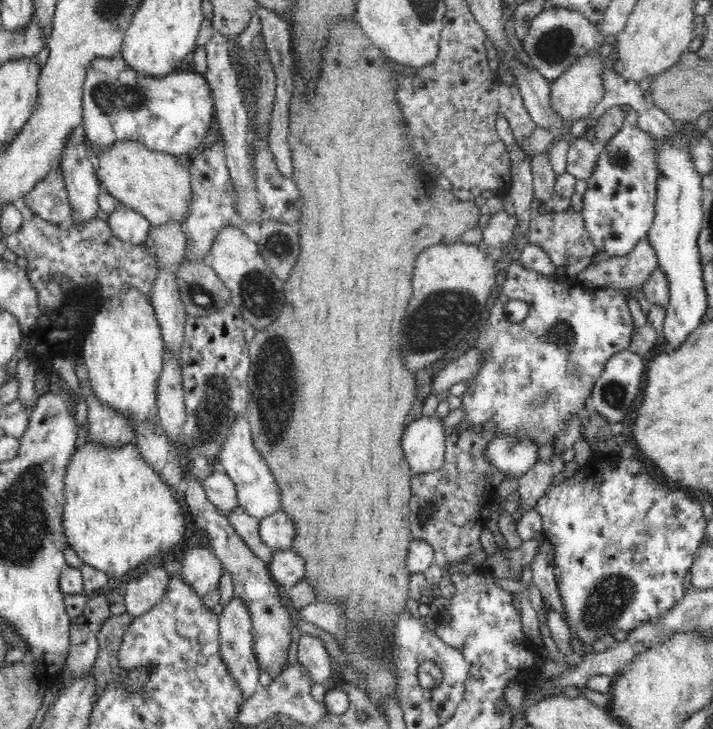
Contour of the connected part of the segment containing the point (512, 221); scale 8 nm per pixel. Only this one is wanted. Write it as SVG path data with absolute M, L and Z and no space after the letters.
M505 210L490 216L488 224L482 230L482 246L496 260L504 256L504 248L516 230L516 215L510 215Z

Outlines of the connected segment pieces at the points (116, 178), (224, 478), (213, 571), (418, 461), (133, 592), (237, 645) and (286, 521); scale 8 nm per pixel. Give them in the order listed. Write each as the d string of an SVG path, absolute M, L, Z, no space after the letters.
M118 141L98 154L99 183L124 206L146 217L152 227L182 223L191 203L191 174L174 155L150 150L138 141Z
M216 469L203 480L206 496L224 514L232 513L238 506L234 481L222 469Z
M196 545L187 547L179 572L180 577L203 598L219 588L223 571L222 561L210 546Z
M419 416L405 428L401 440L412 475L431 473L442 468L447 434L438 416Z
M160 565L128 583L124 596L126 614L139 617L152 610L163 599L170 579L168 572Z
M234 594L227 605L219 611L220 650L222 659L228 665L228 671L236 679L236 685L242 689L244 700L250 698L259 688L260 667L254 655L254 637L252 619L242 597Z
M278 510L260 522L258 531L270 549L285 551L292 547L296 528L294 520L284 510Z

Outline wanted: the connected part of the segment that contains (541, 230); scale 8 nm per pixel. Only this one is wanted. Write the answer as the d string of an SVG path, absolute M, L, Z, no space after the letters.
M573 210L563 213L552 212L544 214L543 220L537 219L536 215L539 215L537 211L531 213L528 241L542 248L554 266L565 267L578 262L581 258L596 258L596 247L590 239L588 229L584 227L582 213L573 212Z

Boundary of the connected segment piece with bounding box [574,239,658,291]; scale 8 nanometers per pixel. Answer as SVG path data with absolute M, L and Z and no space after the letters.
M642 239L627 255L593 262L584 272L577 274L574 283L590 290L599 287L632 290L642 288L656 269L656 249L650 239Z

